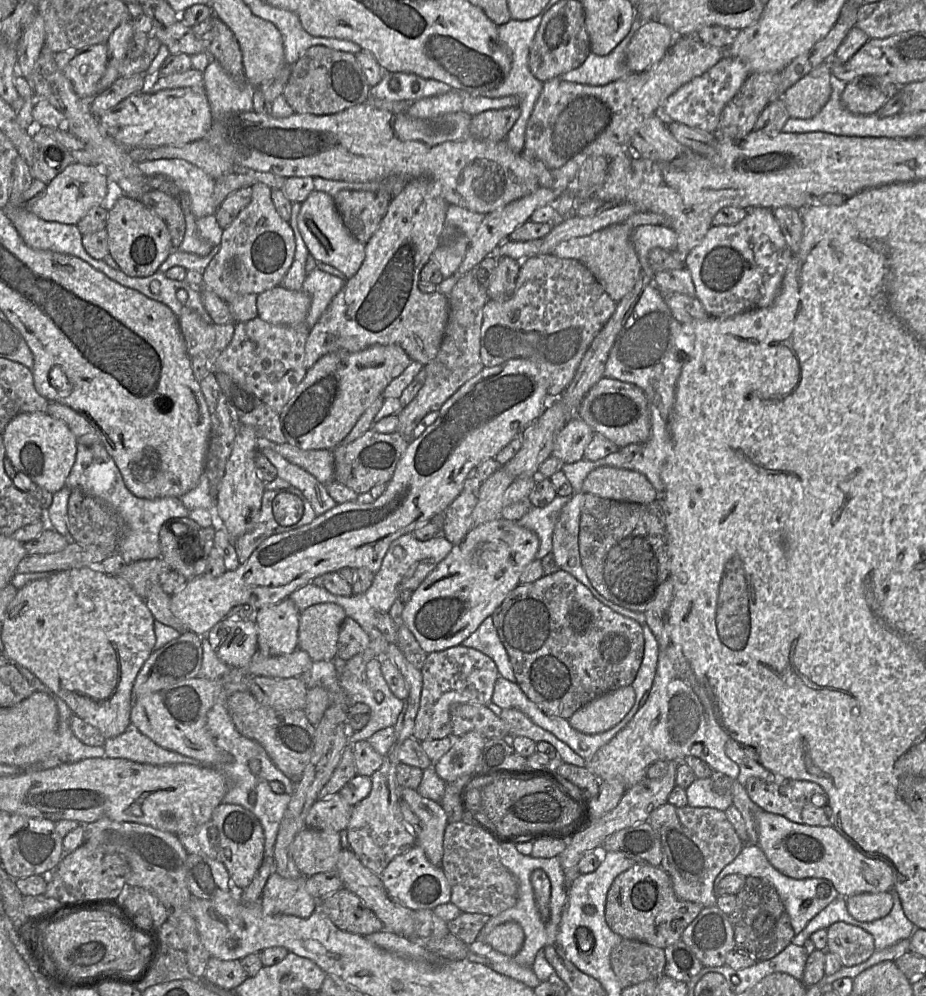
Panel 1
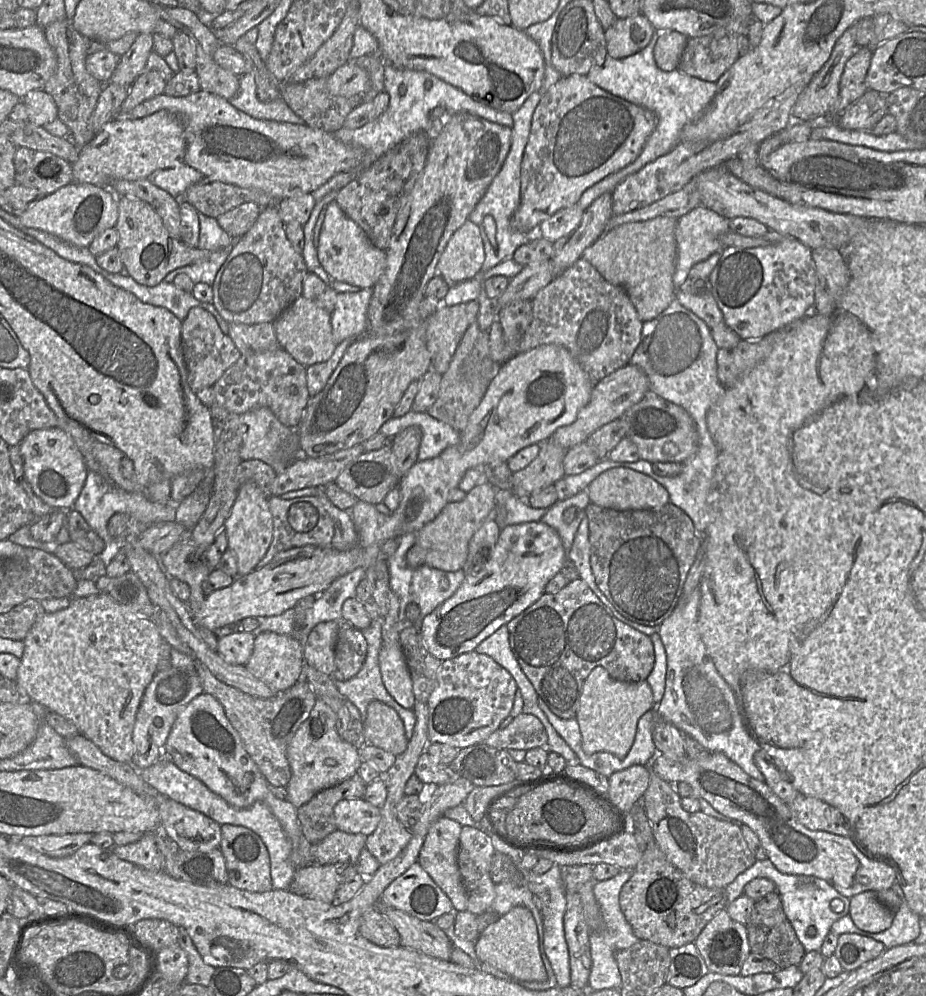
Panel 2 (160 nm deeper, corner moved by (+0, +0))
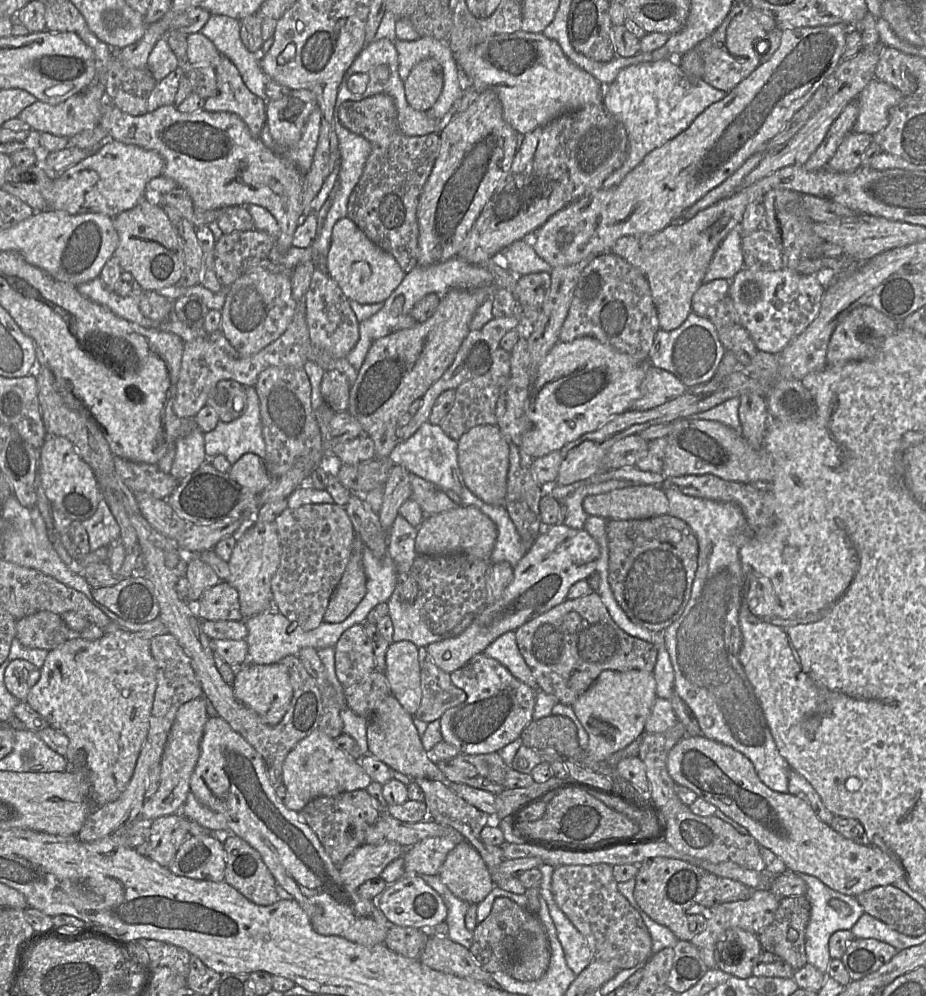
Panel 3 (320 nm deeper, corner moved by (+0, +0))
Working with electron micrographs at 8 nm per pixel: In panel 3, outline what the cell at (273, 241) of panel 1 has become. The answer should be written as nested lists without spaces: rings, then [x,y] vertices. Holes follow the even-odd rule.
[[[248,270],[226,288],[220,310],[221,331],[241,356],[257,354],[286,331],[295,306],[290,273]]]

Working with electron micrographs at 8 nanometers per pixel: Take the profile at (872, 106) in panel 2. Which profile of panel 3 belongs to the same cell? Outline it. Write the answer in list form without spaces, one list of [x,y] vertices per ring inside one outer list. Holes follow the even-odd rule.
[[[851,131],[838,147],[828,164],[832,171],[851,173],[864,165],[866,151],[872,142],[872,136]]]

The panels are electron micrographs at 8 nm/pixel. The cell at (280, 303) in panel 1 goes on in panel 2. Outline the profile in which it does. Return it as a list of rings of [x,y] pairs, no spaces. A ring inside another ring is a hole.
[[[303,295],[290,304],[272,324],[281,347],[306,368],[327,361],[336,348],[330,314]]]

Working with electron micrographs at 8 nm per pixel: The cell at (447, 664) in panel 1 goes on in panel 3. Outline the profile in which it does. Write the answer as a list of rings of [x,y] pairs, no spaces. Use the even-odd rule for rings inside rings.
[[[483,653],[473,656],[461,668],[450,675],[455,687],[466,693],[466,700],[448,709],[439,719],[444,742],[454,745],[463,754],[487,754],[500,752],[506,745],[520,738],[522,731],[533,720],[536,691],[515,678],[509,670]]]

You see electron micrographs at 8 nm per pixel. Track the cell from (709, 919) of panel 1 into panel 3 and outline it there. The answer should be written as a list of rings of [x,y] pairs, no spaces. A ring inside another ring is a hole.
[[[740,928],[729,929],[724,940],[716,944],[716,968],[741,979],[749,978],[761,952],[757,935]]]

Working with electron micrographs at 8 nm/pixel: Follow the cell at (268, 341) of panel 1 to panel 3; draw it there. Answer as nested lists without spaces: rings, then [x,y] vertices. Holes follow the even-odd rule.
[[[235,380],[219,381],[209,393],[206,405],[212,407],[223,422],[236,420],[247,408],[245,386]]]

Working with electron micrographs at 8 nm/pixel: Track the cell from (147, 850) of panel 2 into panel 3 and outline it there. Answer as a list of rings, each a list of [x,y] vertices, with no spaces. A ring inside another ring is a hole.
[[[182,814],[162,816],[150,827],[148,858],[167,867],[189,836],[189,820]]]

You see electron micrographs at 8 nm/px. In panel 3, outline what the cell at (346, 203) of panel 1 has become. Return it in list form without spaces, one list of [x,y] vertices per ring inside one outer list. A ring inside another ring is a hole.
[[[385,93],[377,94],[361,101],[346,101],[339,109],[341,123],[349,131],[364,137],[371,144],[371,152],[363,173],[351,193],[347,205],[347,217],[377,246],[391,254],[404,273],[418,265],[419,227],[417,205],[423,187],[433,169],[440,147],[437,133],[422,136],[407,136],[399,128],[397,110],[393,98]]]

